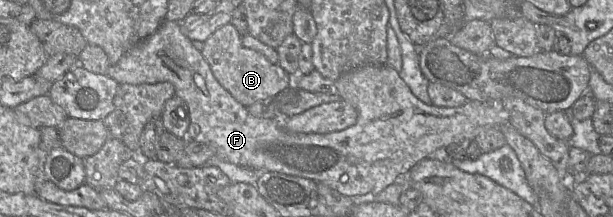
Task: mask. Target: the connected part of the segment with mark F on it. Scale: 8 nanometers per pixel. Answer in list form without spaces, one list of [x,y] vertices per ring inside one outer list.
[[[165,20],[159,26],[159,28],[149,37],[140,41],[139,43],[132,46],[127,52],[120,58],[120,60],[114,64],[110,65],[106,73],[110,78],[114,79],[118,84],[153,84],[159,82],[169,82],[174,86],[175,95],[180,97],[187,105],[189,114],[189,126],[186,134],[186,141],[197,141],[202,143],[211,144],[216,149],[216,159],[224,160],[226,162],[232,163],[234,165],[249,168],[256,171],[273,171],[280,172],[287,175],[299,176],[314,181],[324,183],[331,188],[337,190],[339,193],[348,196],[359,196],[365,195],[367,193],[372,193],[377,195],[381,193],[386,187],[392,184],[396,178],[414,167],[419,161],[429,158],[430,155],[435,153],[438,149],[447,147],[450,144],[462,143],[464,141],[474,140],[476,136],[483,131],[491,127],[500,128],[501,125],[509,122],[510,115],[507,110],[504,109],[501,102],[478,102],[478,101],[468,101],[465,105],[460,107],[438,107],[432,104],[427,105],[421,100],[419,100],[407,86],[407,84],[402,80],[400,74],[392,67],[385,65],[367,65],[362,67],[357,67],[343,73],[336,81],[336,94],[338,94],[343,100],[351,104],[358,113],[357,122],[342,131],[336,131],[326,134],[317,133],[292,133],[283,128],[283,124],[279,122],[279,118],[270,117],[253,117],[247,110],[247,107],[239,103],[214,77],[207,61],[201,54],[201,51],[197,50],[193,45],[192,41],[188,39],[181,31],[179,22]]]

